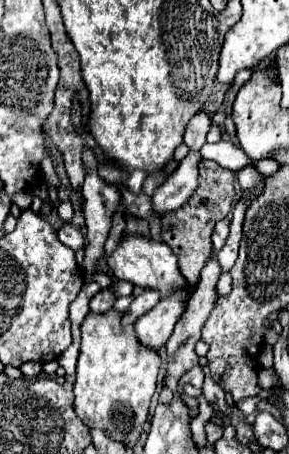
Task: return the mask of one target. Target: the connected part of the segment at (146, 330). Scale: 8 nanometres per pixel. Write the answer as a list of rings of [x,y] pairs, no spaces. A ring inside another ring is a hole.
[[[171,295],[171,299],[159,301],[149,313],[145,313],[135,321],[139,341],[153,349],[165,345],[173,333],[175,323],[181,319],[183,311],[185,311],[183,299],[175,299],[175,295]]]

